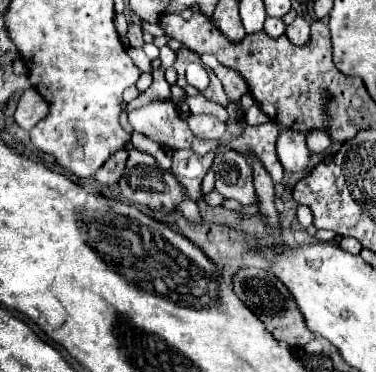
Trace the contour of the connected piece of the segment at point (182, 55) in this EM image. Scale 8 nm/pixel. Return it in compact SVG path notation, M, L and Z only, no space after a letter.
M182 46L180 50L176 50L174 68L176 68L176 72L178 72L178 86L184 88L184 90L188 92L188 96L196 96L198 90L192 88L192 86L186 82L184 72L186 72L186 66L188 66L190 62L198 62L198 60L200 60L200 54L194 54L194 50L190 50L190 48L186 48L186 46Z

